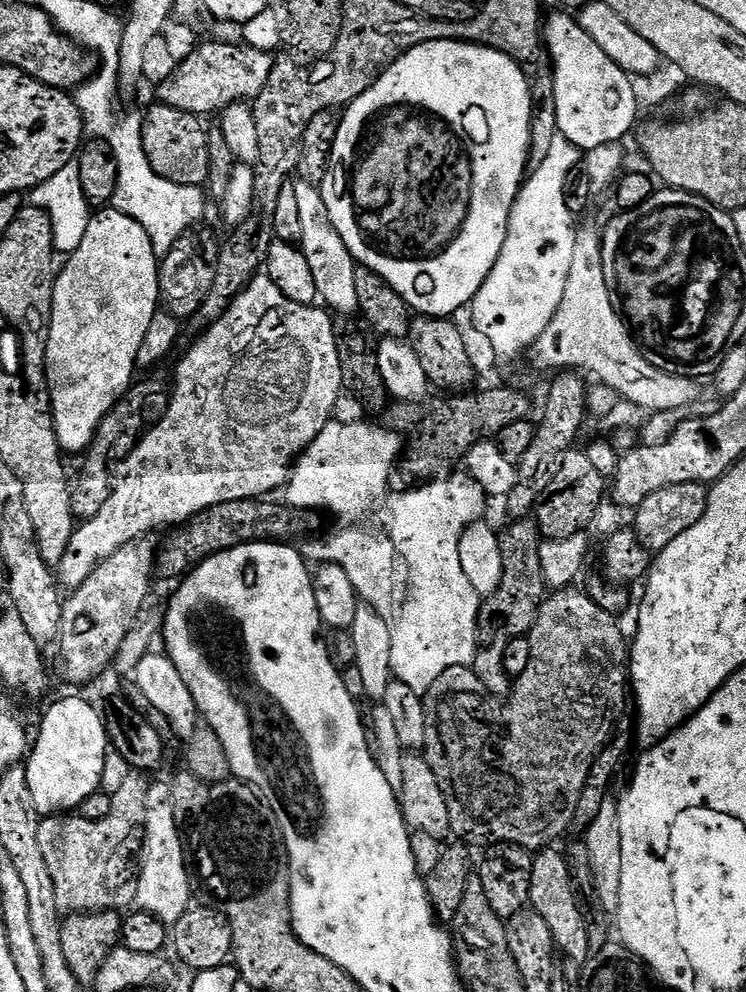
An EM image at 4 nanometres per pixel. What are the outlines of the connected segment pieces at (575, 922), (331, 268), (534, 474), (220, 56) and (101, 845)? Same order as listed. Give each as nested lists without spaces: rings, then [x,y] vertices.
[[[549,846],[539,849],[532,857],[532,873],[530,874],[530,907],[542,914],[550,925],[550,934],[554,934],[557,949],[567,959],[583,965],[589,959],[590,934],[588,921],[584,919],[584,910],[578,902],[578,894],[574,890],[574,882],[570,878],[568,858],[559,847]]]
[[[300,182],[296,184],[296,193],[298,210],[302,217],[302,251],[306,262],[310,262],[310,270],[314,270],[317,293],[333,313],[355,313],[358,309],[358,290],[356,289],[358,265],[353,260],[350,250],[346,250],[346,242],[342,242],[338,230],[334,230],[330,222],[323,191],[317,185]]]
[[[564,370],[552,384],[548,392],[548,401],[544,404],[544,417],[536,424],[534,442],[530,442],[530,450],[516,465],[516,485],[506,497],[508,512],[513,521],[525,519],[540,501],[540,495],[554,482],[554,474],[562,467],[562,458],[573,451],[576,435],[584,424],[584,415],[590,412],[590,388],[584,385],[585,377],[576,370]]]
[[[204,44],[194,49],[185,60],[183,57],[174,74],[158,85],[159,103],[207,118],[211,112],[219,114],[231,104],[255,101],[270,78],[274,56],[272,52],[237,44]]]
[[[132,770],[118,793],[111,796],[110,814],[98,822],[81,820],[76,814],[57,814],[41,819],[38,826],[38,846],[42,849],[42,858],[46,858],[50,878],[54,878],[56,902],[65,913],[120,912],[131,909],[136,904],[140,881],[138,861],[144,851],[144,823],[149,783],[147,775]]]

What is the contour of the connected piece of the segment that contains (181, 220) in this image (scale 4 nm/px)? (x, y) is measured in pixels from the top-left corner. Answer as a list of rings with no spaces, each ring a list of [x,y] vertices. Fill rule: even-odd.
[[[128,116],[124,120],[128,128],[124,128],[114,139],[114,147],[118,155],[118,186],[114,207],[122,214],[134,218],[146,230],[150,242],[157,254],[167,254],[186,233],[193,231],[196,224],[204,216],[204,198],[206,192],[203,187],[182,186],[162,178],[150,166],[146,154],[138,150],[138,141],[142,132],[137,127],[138,120]],[[136,124],[136,128],[134,127]]]

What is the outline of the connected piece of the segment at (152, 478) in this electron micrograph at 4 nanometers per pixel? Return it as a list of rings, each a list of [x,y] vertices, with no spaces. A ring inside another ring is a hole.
[[[257,274],[240,291],[236,301],[224,311],[224,316],[211,321],[205,327],[208,329],[205,330],[204,337],[201,340],[194,341],[185,350],[184,357],[177,362],[176,381],[170,384],[167,410],[145,432],[139,444],[136,445],[136,449],[115,469],[112,493],[106,502],[106,506],[102,506],[102,510],[98,510],[98,514],[94,518],[81,523],[70,538],[70,546],[67,547],[66,554],[58,565],[59,583],[68,590],[80,588],[101,562],[114,555],[122,546],[132,544],[135,540],[152,534],[148,532],[154,531],[155,528],[169,527],[168,529],[171,529],[173,526],[183,526],[193,516],[207,512],[208,509],[219,504],[268,498],[273,495],[271,492],[275,488],[283,489],[288,483],[290,469],[295,465],[296,458],[307,450],[310,444],[318,438],[318,434],[322,434],[322,430],[327,426],[328,421],[333,419],[335,412],[332,411],[335,410],[336,403],[340,400],[340,392],[342,393],[344,388],[342,366],[338,362],[338,346],[336,345],[338,328],[335,323],[332,325],[331,318],[333,319],[323,307],[290,302],[290,298],[286,298],[286,294],[282,294],[282,290],[278,290],[278,286],[274,286],[274,282],[267,274]]]

